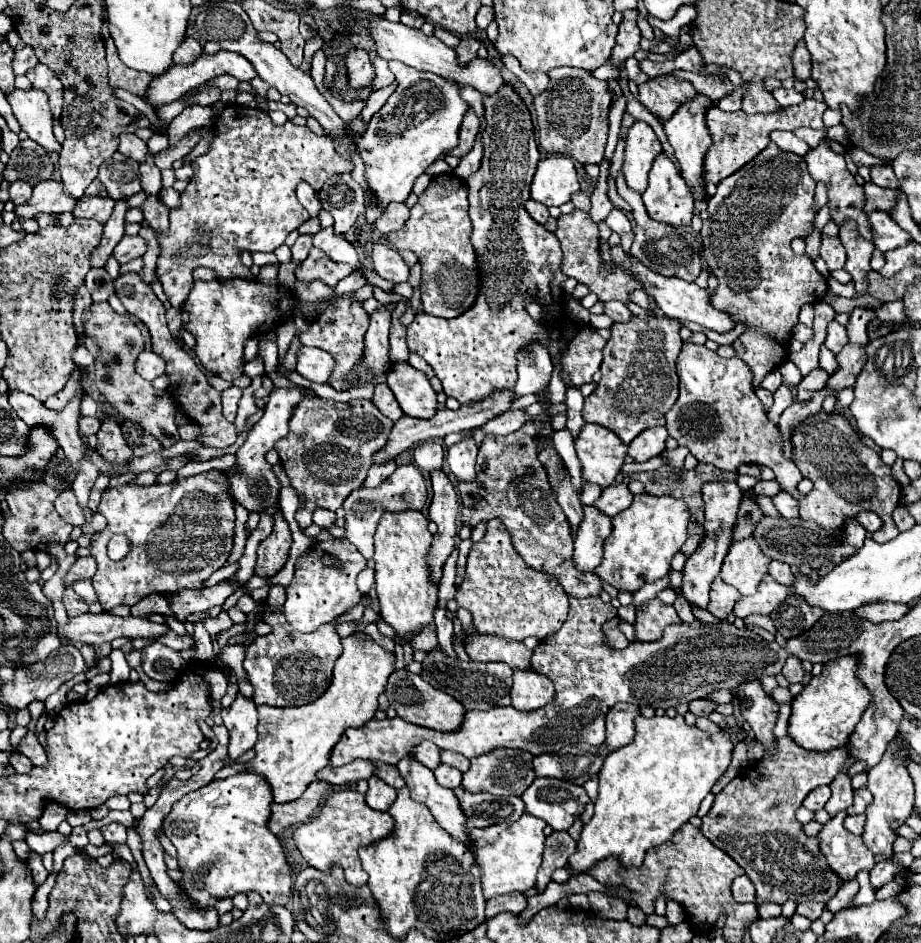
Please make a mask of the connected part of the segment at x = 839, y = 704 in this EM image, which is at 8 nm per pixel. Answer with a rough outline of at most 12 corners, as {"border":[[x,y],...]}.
{"border":[[858,656],[824,664],[792,702],[788,734],[842,748],[872,702]]}

